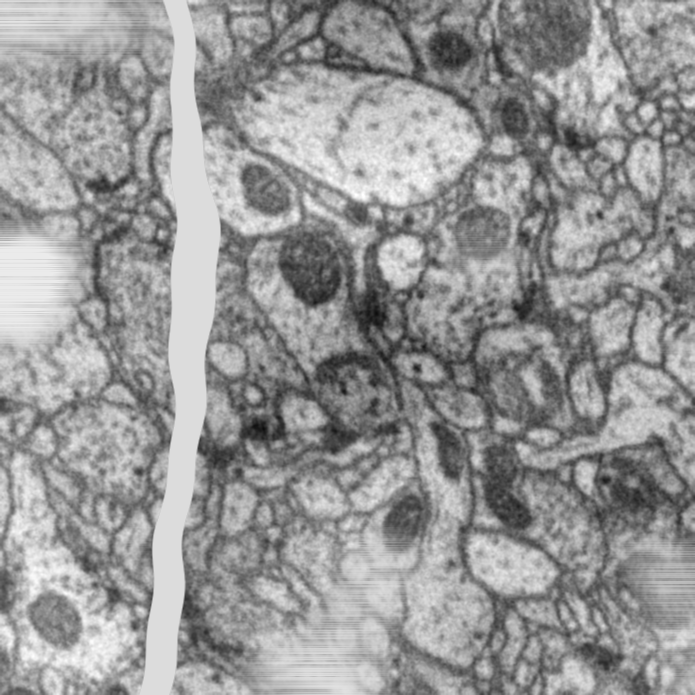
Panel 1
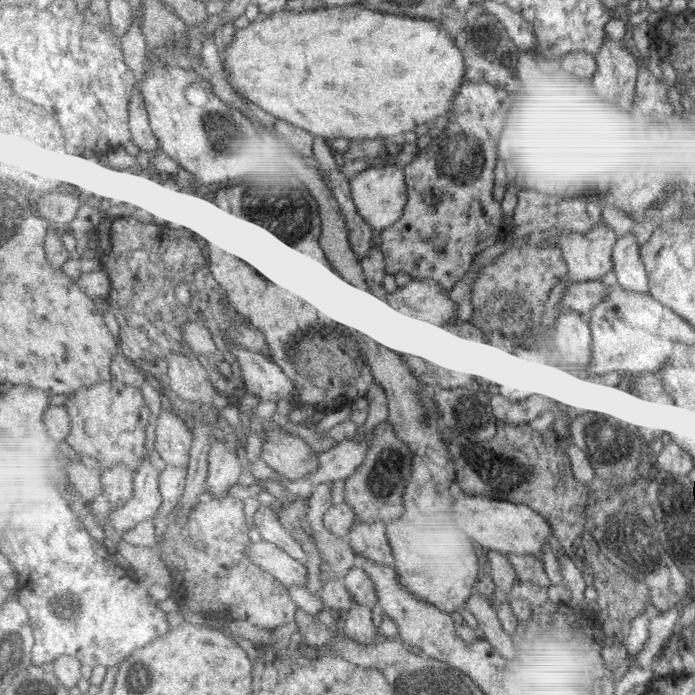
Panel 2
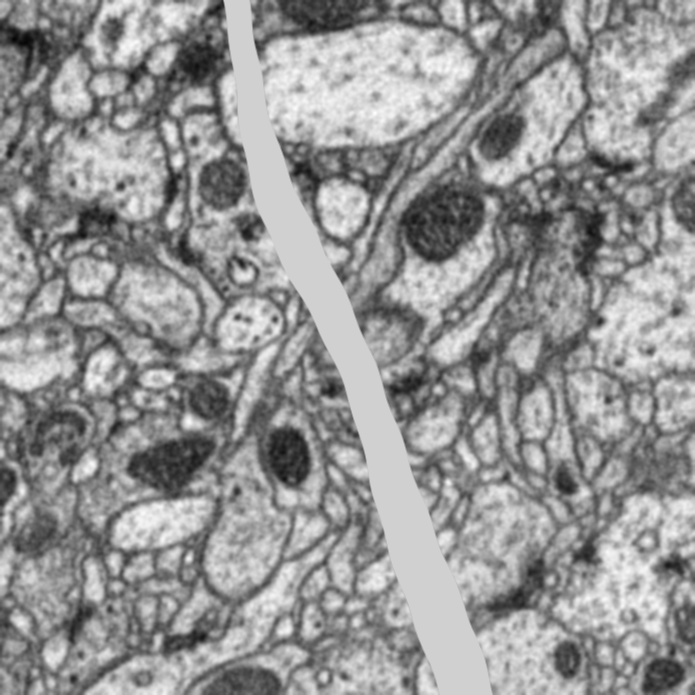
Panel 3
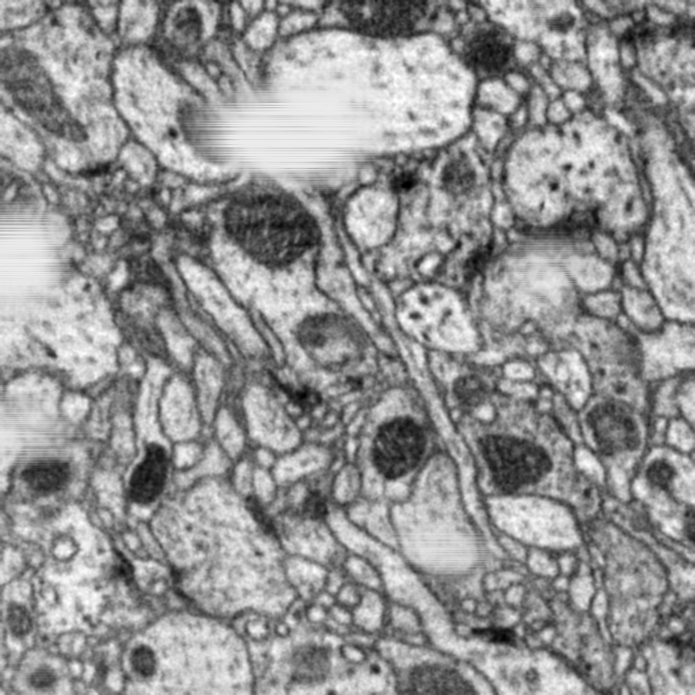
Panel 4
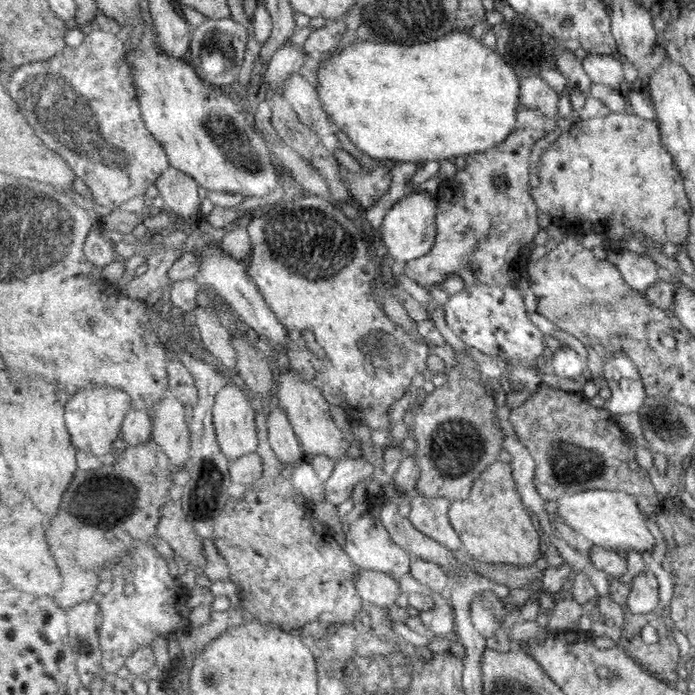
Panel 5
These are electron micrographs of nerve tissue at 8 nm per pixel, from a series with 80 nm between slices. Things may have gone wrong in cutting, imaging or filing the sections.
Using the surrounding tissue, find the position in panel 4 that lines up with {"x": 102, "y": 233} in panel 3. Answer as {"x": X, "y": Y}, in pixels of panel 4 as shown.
{"x": 577, "y": 228}

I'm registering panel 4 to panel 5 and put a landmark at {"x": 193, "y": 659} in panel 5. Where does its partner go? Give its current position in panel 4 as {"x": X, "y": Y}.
{"x": 125, "y": 637}

